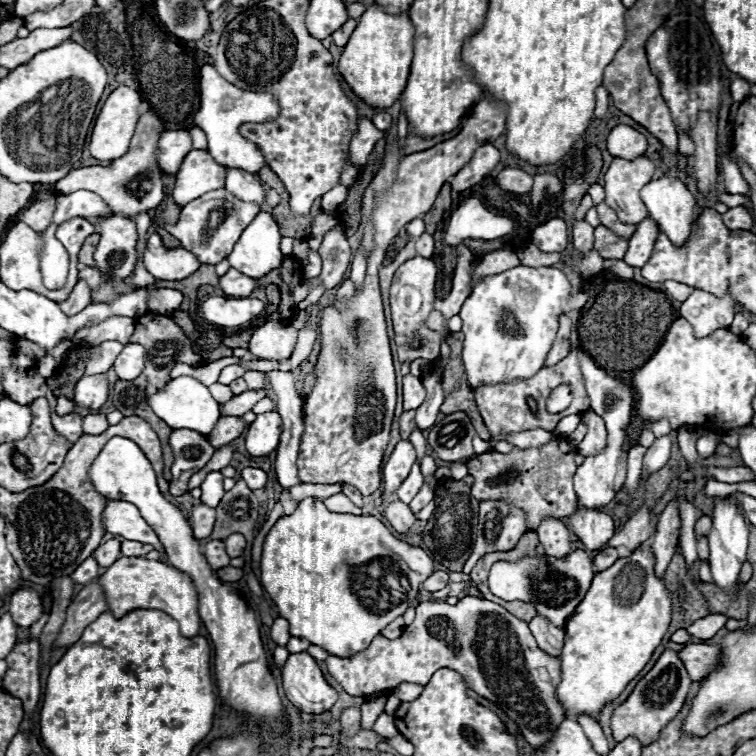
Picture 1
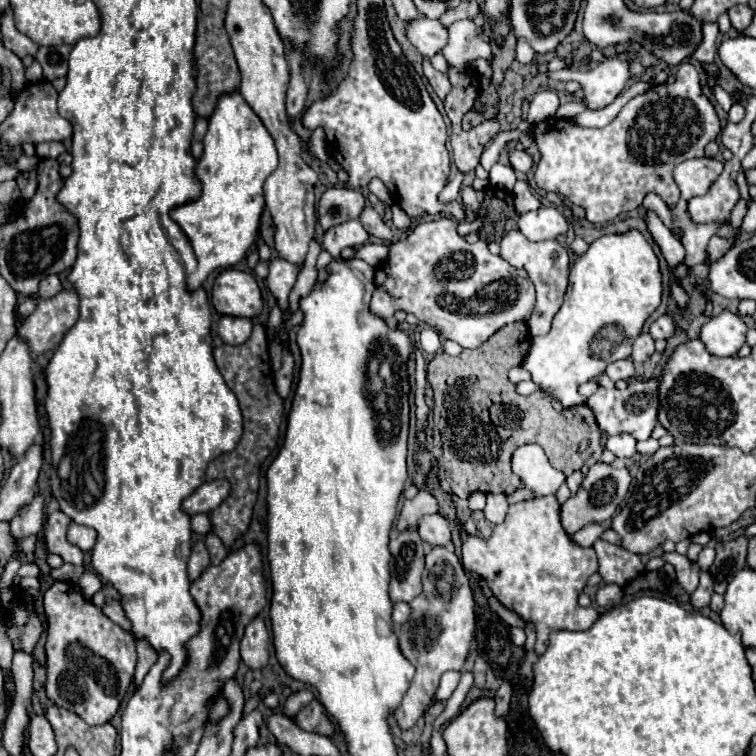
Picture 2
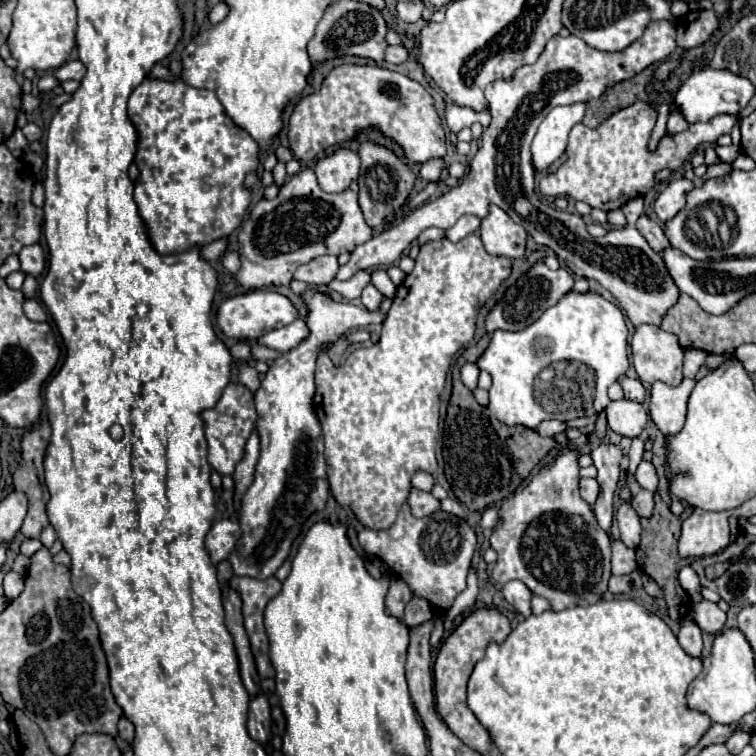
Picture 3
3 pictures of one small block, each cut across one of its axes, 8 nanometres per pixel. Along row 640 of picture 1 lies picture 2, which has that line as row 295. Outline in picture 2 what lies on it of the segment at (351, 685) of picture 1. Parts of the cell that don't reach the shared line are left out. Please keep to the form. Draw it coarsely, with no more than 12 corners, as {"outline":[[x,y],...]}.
{"outline":[[420,222],[376,268],[372,314],[462,348],[536,304],[528,274]]}

